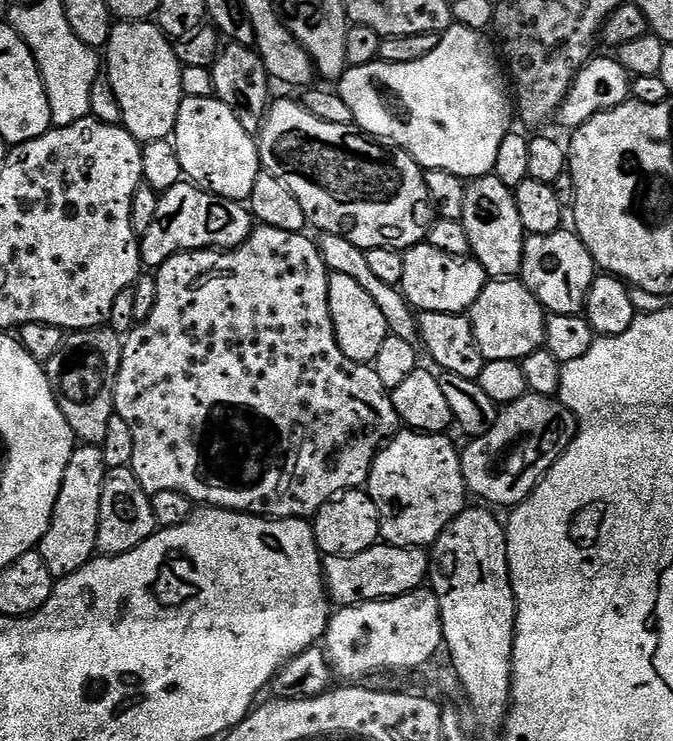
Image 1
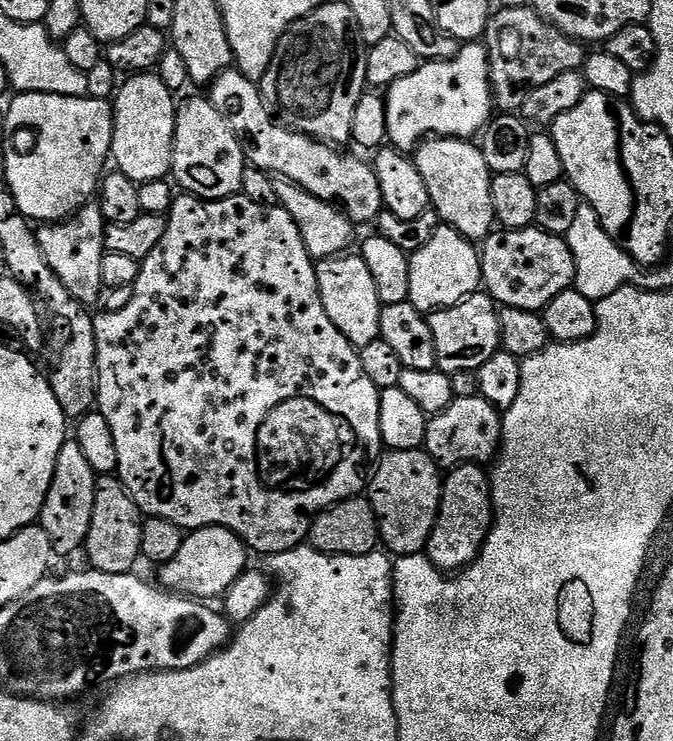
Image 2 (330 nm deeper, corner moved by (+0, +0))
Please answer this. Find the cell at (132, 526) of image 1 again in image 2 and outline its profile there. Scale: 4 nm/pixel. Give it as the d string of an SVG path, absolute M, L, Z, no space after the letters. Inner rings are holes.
M104 474L96 481L96 497L94 498L94 514L90 518L90 530L86 541L86 553L93 569L106 574L131 573L136 560L141 559L140 547L142 546L142 526L144 520L140 507L133 500L132 495L124 488L124 484L115 475Z

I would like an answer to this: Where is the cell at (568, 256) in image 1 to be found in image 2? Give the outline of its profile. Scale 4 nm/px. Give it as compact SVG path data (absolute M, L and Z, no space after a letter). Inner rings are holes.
M533 226L531 228L493 231L492 235L482 244L480 275L483 287L497 305L540 312L547 307L552 299L558 298L564 291L573 287L576 279L576 267L565 237L551 236L549 232L544 232L542 229Z

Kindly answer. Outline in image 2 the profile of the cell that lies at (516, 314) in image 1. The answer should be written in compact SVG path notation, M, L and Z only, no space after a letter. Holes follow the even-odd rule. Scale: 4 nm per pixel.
M477 290L449 308L443 308L428 316L430 331L434 333L434 350L438 350L436 367L441 372L475 372L494 354L501 351L500 308L487 291Z

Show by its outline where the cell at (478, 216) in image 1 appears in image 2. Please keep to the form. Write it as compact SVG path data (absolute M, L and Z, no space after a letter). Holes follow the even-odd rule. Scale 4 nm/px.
M429 138L415 149L414 159L418 174L422 174L422 182L426 182L426 190L431 207L447 227L458 230L466 239L483 242L492 235L498 221L494 214L494 198L492 197L493 172L486 166L486 158L482 150L471 139Z

